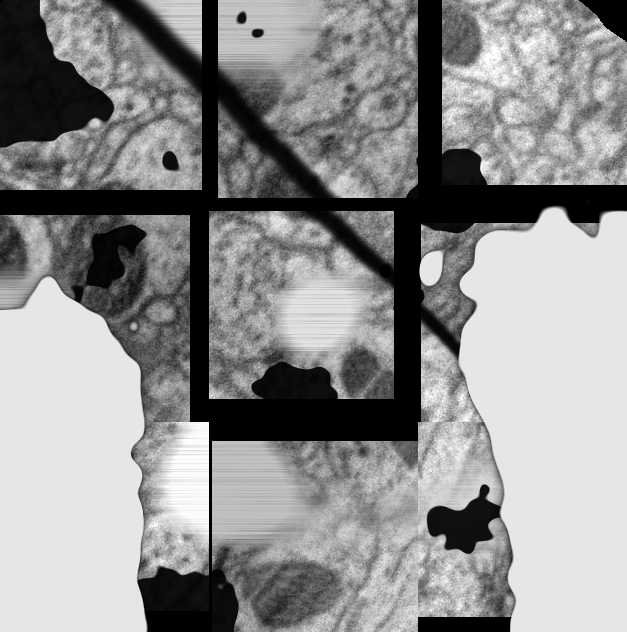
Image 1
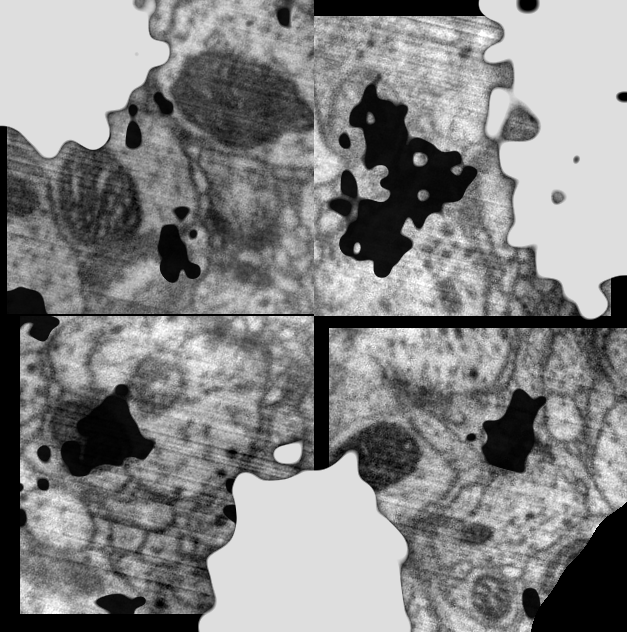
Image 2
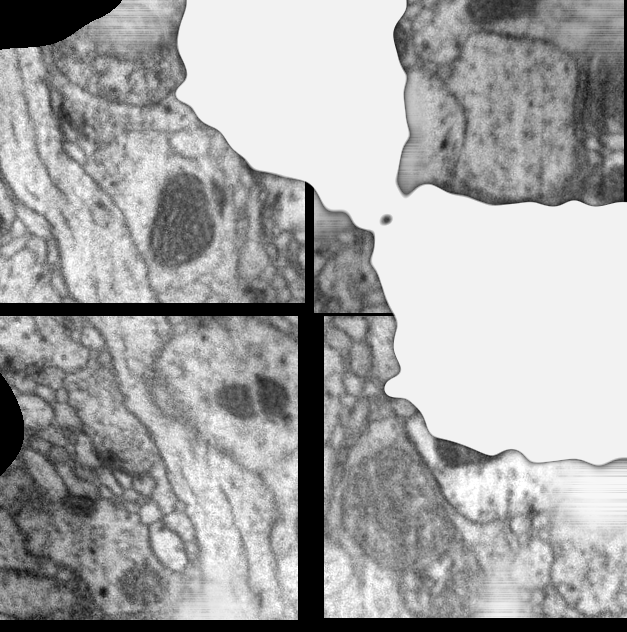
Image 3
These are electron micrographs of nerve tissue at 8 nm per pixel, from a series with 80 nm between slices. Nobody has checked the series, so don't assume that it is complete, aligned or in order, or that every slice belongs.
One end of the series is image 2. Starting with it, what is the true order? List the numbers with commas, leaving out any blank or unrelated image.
2, 3, 1

